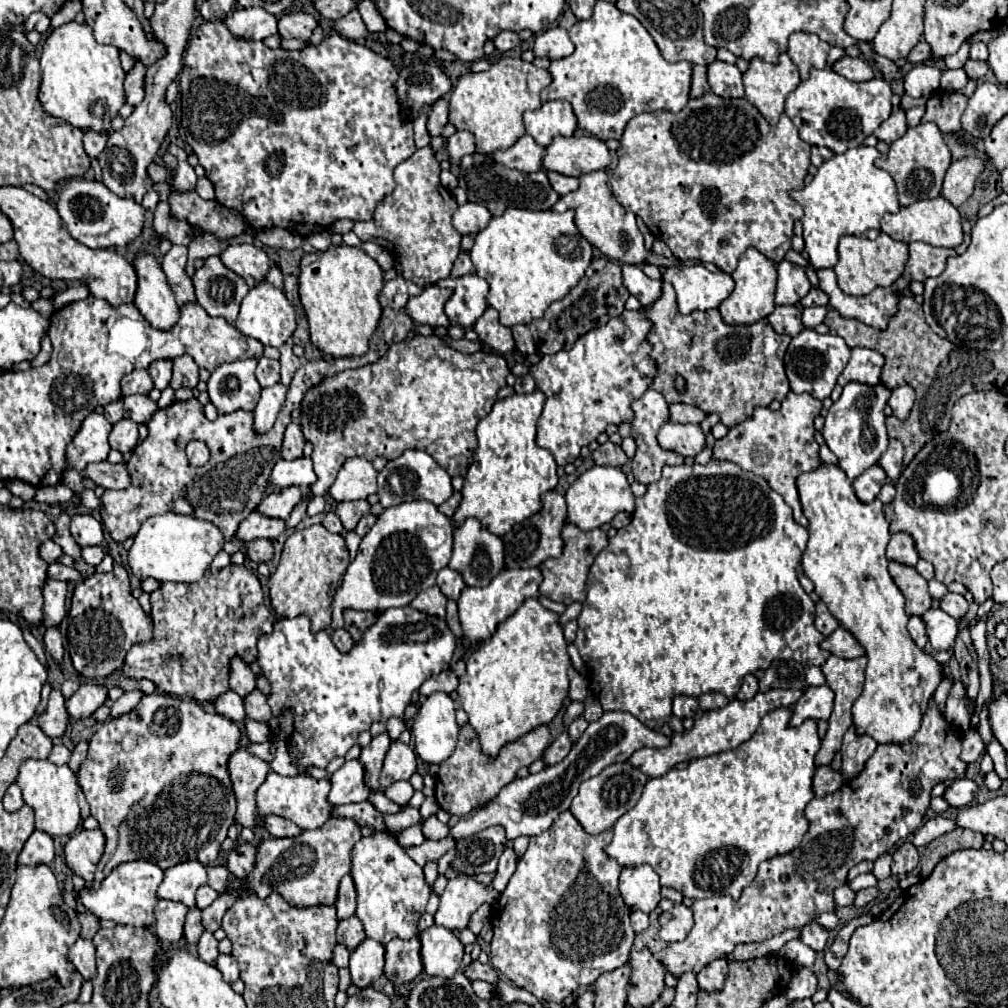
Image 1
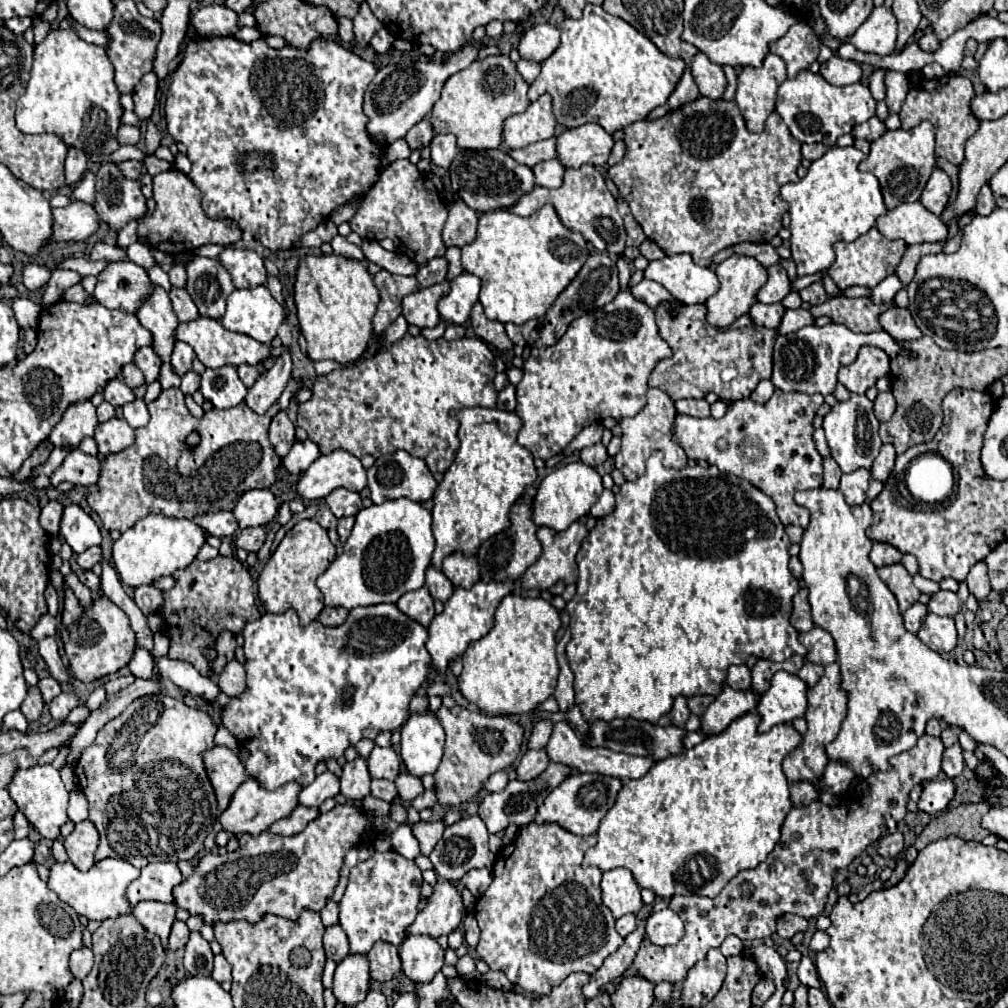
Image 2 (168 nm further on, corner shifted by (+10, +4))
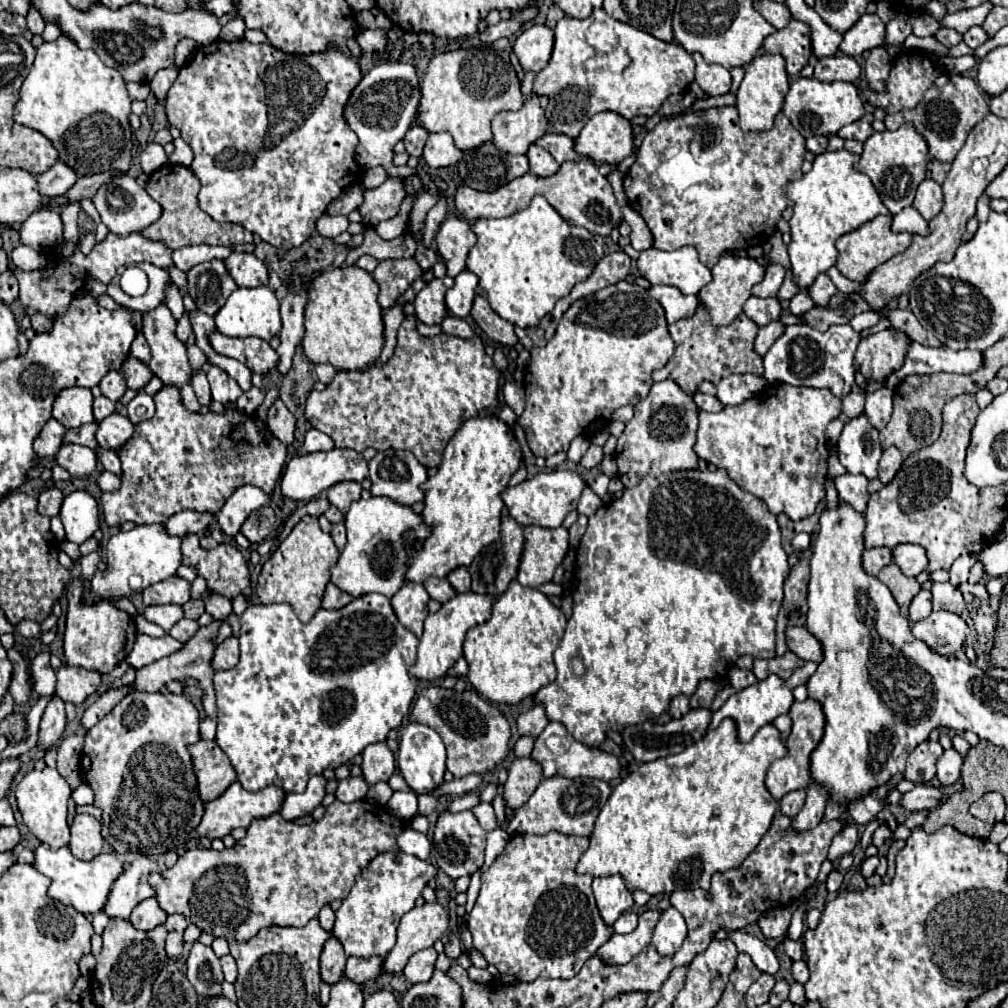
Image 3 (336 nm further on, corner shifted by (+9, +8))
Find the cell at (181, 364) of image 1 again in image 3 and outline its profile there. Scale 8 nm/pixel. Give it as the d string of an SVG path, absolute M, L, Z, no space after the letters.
M186 314L178 320L176 338L178 338L184 346L192 346L192 344L194 344L194 332L192 332L192 326L190 326L190 320L186 318Z

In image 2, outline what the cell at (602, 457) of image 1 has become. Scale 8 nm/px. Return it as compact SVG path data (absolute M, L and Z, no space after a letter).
M601 442L595 444L595 446L589 446L589 448L581 450L581 462L585 462L587 466L593 466L593 468L599 466L599 464L603 464L607 458L609 458L607 448Z

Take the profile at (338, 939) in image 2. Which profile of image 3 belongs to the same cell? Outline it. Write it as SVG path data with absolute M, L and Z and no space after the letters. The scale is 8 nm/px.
M330 936L324 944L324 952L320 956L320 976L324 982L328 984L334 984L338 982L338 978L342 976L344 972L344 966L346 966L346 952L340 944L340 940L336 936Z

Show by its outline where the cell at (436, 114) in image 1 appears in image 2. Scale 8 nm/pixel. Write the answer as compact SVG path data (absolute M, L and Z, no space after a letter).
M423 118L421 122L417 122L417 126L413 126L413 128L407 132L405 140L407 140L407 144L409 144L411 150L423 150L425 146L429 146L433 134L435 134L435 132L433 132L433 126L431 126L429 118Z

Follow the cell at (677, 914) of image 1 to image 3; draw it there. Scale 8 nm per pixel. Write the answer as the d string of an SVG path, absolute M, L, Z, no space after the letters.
M674 908L662 910L660 920L652 934L652 946L660 954L674 954L674 950L678 950L678 946L682 946L684 938L686 938L686 922L684 922L682 914Z

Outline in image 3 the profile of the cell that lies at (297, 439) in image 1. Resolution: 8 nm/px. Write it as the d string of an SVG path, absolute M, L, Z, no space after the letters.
M276 400L268 410L268 428L284 446L290 446L294 442L296 420L280 400Z

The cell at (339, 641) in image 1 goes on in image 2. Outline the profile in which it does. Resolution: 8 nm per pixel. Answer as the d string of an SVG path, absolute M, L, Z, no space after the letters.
M325 606L325 608L321 610L321 614L319 614L317 620L319 620L321 624L325 624L325 626L339 626L339 624L345 622L347 614L349 614L349 610L341 608L341 606L337 606L337 608Z

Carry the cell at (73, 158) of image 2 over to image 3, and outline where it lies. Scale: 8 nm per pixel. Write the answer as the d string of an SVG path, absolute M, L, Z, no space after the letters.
M56 162L48 172L40 174L36 180L40 186L40 194L50 198L50 196L66 194L74 186L74 182L78 180L78 174L68 164Z

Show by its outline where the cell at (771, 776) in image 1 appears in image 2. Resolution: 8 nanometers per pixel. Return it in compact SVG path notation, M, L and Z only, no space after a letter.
M749 712L749 714L743 714L741 718L733 720L721 734L713 734L713 736L707 736L701 744L677 754L677 756L669 756L665 760L659 760L655 766L651 766L651 770L639 778L639 780L629 780L623 784L623 788L619 790L617 794L617 802L615 806L603 816L601 824L599 824L599 830L597 830L597 844L585 852L585 858L583 858L583 866L597 866L599 870L613 870L613 868L627 868L633 872L633 878L635 882L641 886L641 888L649 888L655 892L655 896L675 896L675 894L681 894L681 896L709 896L709 898L715 898L723 886L737 876L739 870L745 870L745 868L755 868L759 866L775 848L779 836L781 836L781 826L783 826L783 820L787 816L787 812L791 810L791 800L789 800L789 782L783 774L783 768L781 768L781 762L783 758L793 752L799 744L801 744L801 734L791 726L791 724L779 724L779 726L773 726L773 730L765 732L765 734L757 734L757 724L759 724L759 716Z

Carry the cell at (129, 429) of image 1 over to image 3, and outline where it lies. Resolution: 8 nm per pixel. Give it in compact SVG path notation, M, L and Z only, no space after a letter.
M110 414L106 416L96 430L96 440L100 444L100 448L108 448L108 450L116 450L118 446L122 446L126 440L130 440L134 434L134 424L120 414Z

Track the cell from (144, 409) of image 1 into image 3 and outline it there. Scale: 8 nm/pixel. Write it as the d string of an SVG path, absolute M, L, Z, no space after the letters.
M108 372L98 386L100 386L102 394L106 398L110 398L112 402L118 402L126 392L126 380L124 380L124 376L120 372Z

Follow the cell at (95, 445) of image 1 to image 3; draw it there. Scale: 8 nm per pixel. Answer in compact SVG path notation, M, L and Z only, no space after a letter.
M66 388L62 394L58 394L54 402L52 416L66 428L80 428L82 424L96 422L94 412L92 412L92 394L88 388Z

